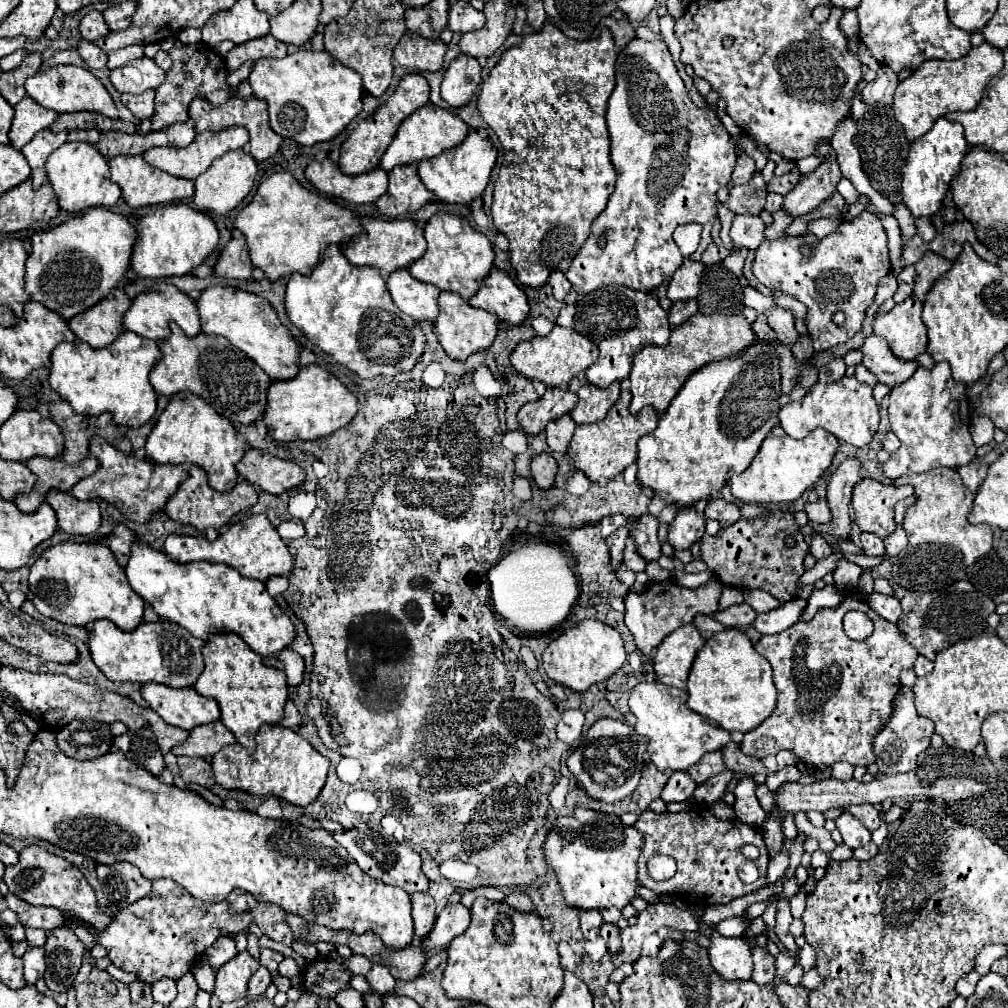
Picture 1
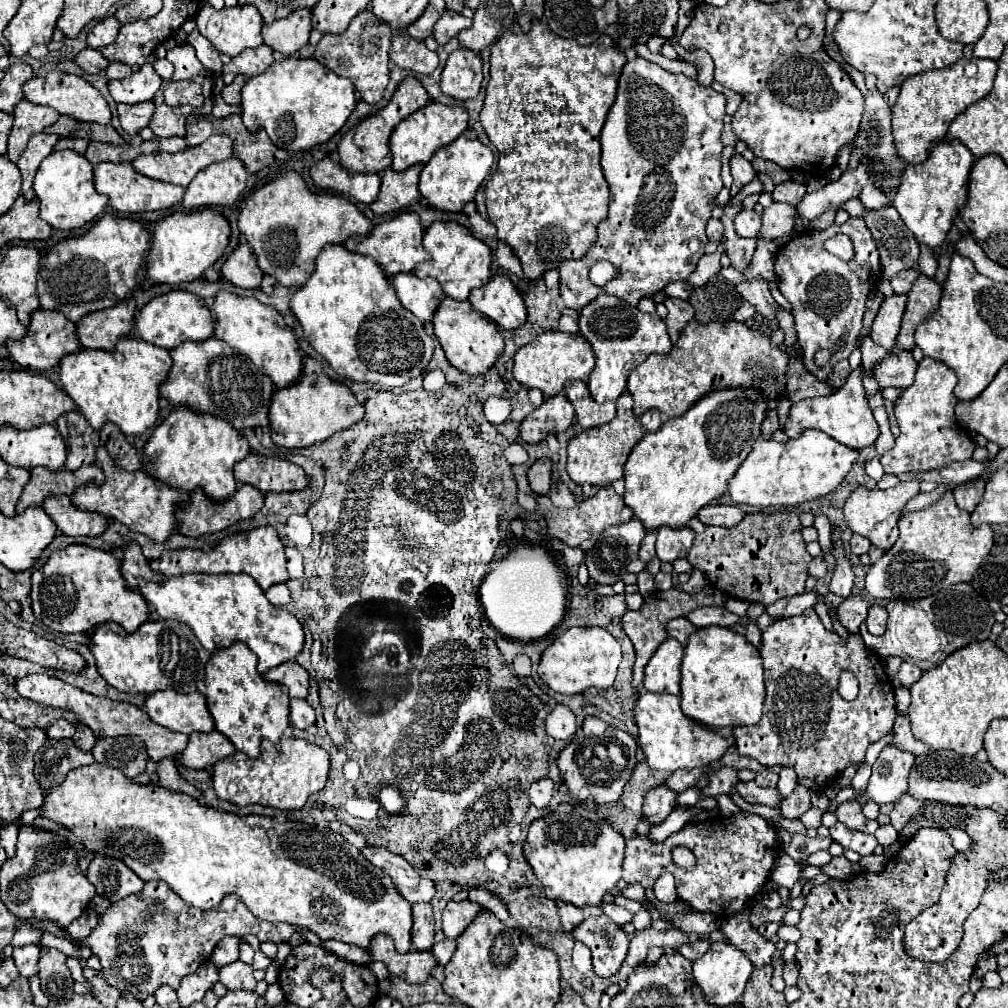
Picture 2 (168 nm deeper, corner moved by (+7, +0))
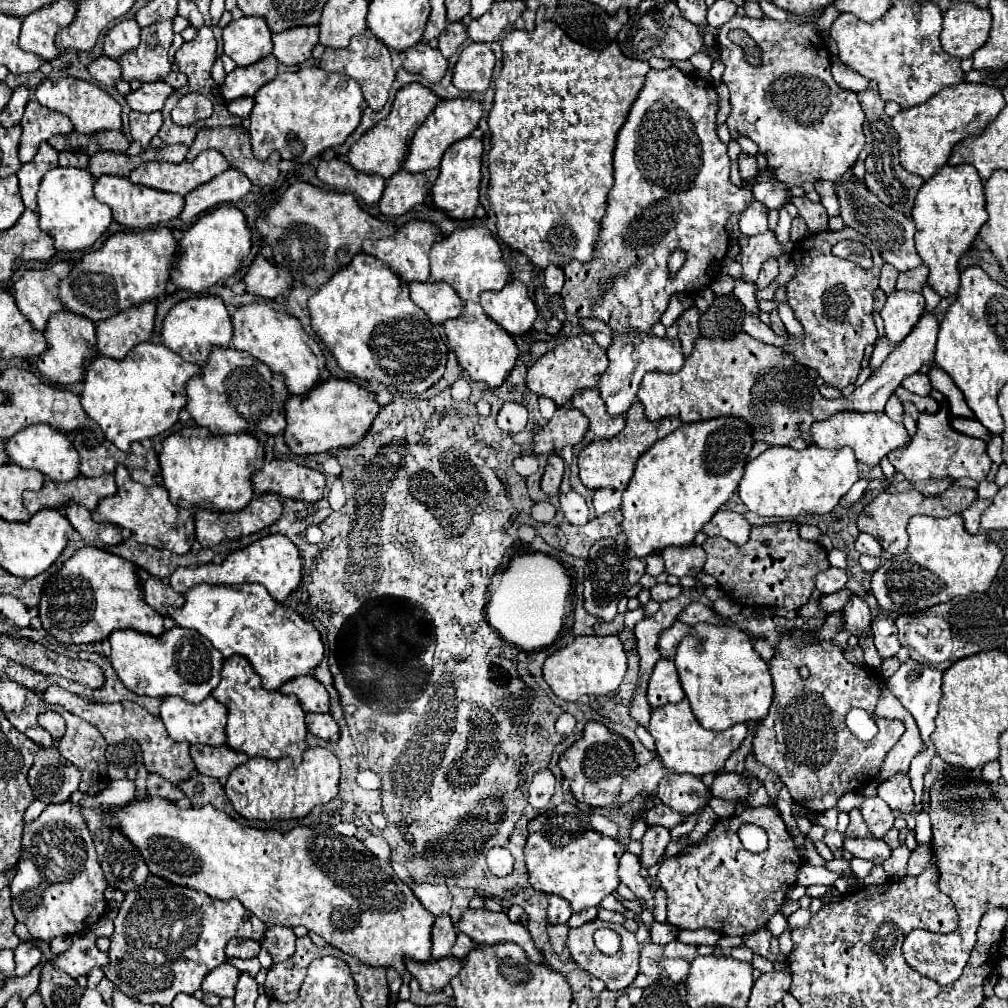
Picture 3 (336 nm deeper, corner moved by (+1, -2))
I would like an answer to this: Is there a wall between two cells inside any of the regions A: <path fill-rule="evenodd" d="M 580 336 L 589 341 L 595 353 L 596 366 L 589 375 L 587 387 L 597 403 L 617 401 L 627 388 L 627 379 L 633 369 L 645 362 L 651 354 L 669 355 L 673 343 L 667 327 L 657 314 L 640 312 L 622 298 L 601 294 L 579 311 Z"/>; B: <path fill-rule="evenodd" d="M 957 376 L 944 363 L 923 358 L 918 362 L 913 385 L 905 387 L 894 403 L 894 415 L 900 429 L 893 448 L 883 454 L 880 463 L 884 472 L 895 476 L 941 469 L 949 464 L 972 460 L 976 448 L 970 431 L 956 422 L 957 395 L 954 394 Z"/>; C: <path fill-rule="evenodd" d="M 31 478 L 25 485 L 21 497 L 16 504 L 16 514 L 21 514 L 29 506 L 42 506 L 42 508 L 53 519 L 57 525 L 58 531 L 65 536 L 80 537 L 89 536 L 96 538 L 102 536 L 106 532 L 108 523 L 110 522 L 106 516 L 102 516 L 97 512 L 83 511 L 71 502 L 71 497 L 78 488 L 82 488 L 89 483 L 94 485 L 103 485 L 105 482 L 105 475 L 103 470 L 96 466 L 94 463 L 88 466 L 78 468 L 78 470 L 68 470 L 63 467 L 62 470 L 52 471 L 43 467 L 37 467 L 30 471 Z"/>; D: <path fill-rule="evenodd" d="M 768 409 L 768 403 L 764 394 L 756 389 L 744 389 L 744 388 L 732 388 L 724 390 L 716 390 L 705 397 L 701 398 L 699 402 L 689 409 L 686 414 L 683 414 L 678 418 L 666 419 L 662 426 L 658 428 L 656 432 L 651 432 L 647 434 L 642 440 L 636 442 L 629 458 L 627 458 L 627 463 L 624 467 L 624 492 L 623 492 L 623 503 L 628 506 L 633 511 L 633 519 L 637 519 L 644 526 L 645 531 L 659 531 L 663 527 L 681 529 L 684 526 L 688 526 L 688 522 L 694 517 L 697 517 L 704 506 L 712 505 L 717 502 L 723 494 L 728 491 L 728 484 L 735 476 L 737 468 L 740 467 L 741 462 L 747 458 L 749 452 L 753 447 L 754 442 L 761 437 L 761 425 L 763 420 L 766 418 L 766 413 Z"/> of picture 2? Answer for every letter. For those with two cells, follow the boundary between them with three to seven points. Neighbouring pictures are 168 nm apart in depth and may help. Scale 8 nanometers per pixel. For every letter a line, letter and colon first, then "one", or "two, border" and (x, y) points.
A: one
B: one
C: two, border (70, 497), (63, 493), (52, 493), (43, 501), (42, 505)
D: one

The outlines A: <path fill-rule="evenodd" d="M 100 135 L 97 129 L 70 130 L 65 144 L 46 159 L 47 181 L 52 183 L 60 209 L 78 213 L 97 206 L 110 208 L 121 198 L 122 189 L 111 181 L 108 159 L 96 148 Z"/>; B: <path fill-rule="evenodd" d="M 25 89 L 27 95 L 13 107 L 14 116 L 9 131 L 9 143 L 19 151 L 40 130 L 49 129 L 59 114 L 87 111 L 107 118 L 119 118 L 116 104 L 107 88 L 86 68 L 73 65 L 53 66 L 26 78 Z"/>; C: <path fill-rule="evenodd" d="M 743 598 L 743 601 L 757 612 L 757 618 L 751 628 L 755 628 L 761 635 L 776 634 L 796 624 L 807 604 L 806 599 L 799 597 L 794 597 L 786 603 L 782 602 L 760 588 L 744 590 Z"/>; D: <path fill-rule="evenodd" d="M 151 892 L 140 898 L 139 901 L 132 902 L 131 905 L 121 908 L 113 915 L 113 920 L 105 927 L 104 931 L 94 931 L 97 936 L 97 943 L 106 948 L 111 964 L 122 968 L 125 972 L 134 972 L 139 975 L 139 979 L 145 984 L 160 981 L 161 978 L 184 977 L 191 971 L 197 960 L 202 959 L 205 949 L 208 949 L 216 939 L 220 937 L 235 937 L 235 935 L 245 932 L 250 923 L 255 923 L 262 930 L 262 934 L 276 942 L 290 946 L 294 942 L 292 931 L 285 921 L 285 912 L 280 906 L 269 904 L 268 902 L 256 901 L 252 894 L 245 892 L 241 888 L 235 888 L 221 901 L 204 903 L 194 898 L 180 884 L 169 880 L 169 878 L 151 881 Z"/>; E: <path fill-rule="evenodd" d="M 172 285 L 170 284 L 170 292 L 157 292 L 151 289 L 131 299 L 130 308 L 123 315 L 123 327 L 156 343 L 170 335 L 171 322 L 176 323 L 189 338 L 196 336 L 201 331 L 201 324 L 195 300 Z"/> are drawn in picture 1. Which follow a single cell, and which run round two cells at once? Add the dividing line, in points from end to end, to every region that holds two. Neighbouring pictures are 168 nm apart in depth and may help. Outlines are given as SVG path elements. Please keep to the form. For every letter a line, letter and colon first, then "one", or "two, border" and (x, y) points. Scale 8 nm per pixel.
A: two, border (67, 141), (86, 141), (94, 144)
B: two, border (26, 95), (29, 95), (41, 105), (53, 109), (58, 114)
C: two, border (784, 603), (770, 610), (757, 614)
D: one
E: one

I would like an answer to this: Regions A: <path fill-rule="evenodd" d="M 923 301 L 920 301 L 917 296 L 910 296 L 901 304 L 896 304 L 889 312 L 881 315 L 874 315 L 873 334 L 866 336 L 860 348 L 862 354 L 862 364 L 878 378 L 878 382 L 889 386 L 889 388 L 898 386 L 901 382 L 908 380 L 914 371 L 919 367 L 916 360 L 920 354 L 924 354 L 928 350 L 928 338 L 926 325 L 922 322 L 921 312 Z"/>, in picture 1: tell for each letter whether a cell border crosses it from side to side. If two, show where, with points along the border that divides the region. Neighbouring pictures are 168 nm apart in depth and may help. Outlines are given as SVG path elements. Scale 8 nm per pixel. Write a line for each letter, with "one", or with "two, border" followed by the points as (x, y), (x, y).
A: two, border (873, 333), (884, 340), (890, 352), (896, 358), (903, 361), (915, 361)

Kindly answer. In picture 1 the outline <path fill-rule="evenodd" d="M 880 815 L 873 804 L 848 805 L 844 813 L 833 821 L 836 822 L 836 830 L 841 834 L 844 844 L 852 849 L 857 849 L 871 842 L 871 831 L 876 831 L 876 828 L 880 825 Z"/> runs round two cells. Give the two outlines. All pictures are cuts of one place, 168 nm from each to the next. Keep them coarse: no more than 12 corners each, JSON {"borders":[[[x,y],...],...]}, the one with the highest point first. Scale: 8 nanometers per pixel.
{"borders":[[[873,804],[848,805],[845,811],[876,831],[881,818]],[[844,811],[833,821],[850,848],[871,842],[871,831]]]}

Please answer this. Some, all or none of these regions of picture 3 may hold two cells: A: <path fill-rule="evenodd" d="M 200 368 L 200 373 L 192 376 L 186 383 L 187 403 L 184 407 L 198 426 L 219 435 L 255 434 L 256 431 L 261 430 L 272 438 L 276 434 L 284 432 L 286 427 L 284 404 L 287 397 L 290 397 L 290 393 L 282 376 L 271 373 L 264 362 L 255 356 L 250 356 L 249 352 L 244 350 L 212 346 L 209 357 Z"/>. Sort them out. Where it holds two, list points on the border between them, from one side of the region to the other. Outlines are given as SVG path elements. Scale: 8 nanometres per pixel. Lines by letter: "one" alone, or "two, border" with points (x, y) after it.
A: one

